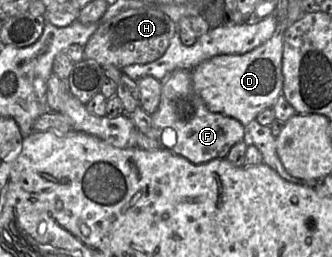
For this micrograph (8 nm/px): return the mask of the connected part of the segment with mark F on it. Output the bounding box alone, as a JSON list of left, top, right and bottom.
[150,70,246,164]

